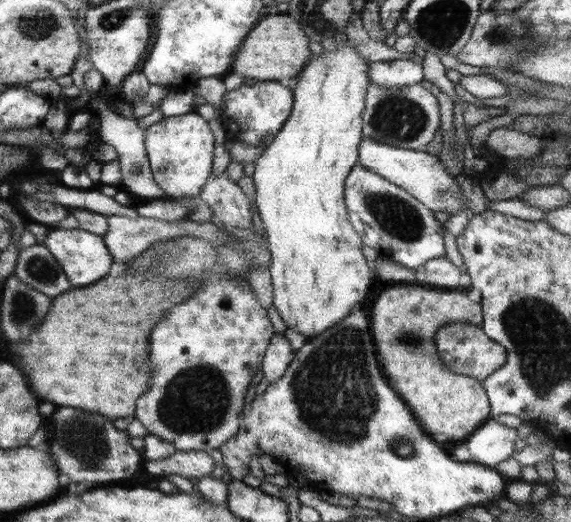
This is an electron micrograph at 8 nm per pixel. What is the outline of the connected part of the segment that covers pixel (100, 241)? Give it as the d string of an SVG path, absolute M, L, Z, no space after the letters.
M80 227L73 229L52 228L44 242L44 246L56 258L56 262L60 264L60 268L66 274L68 282L72 284L72 288L84 288L96 284L98 280L101 280L110 273L114 264L108 247L104 244L104 239L100 235Z

